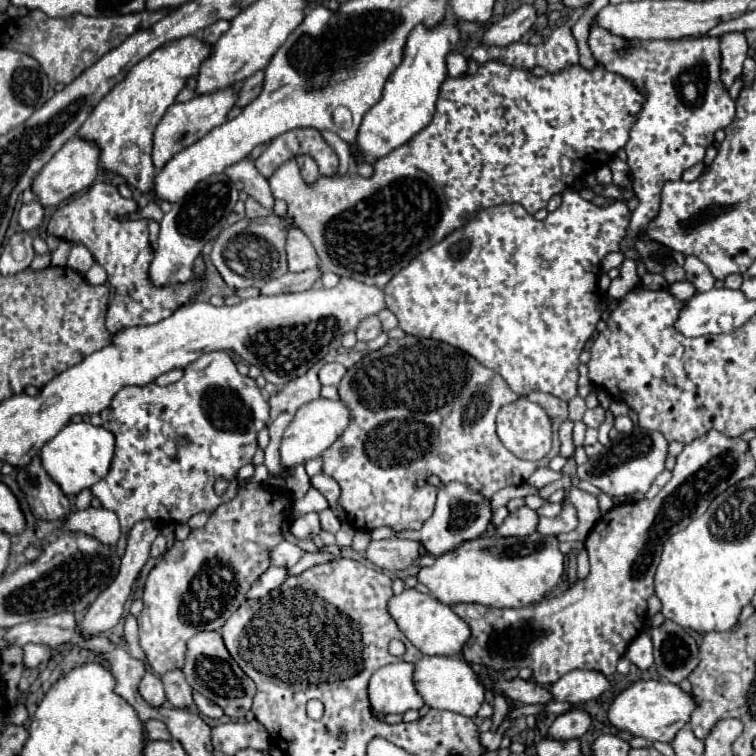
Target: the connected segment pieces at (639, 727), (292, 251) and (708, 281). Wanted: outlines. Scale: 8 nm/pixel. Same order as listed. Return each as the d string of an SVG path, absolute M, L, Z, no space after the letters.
M641 679L615 697L607 715L611 725L621 731L645 737L649 741L671 743L675 733L681 727L685 727L685 723L689 721L693 709L695 709L695 699L689 693L683 693L679 685L673 685L669 681Z
M299 229L289 231L287 259L289 259L289 271L291 273L301 273L305 269L319 267L319 259L317 259L317 253L315 253L311 241Z
M697 257L685 259L685 273L687 273L687 281L691 281L697 287L697 291L709 291L715 285L715 279L713 279L709 267L703 261L699 261Z

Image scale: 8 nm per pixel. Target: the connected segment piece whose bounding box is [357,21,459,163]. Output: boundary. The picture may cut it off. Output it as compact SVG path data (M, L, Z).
M441 21L435 27L417 25L409 33L401 65L387 79L381 101L365 115L361 123L357 145L365 161L373 163L375 159L385 157L393 149L413 139L421 129L425 129L425 125L429 125L435 113L439 87L447 79L447 55L453 51L457 43L459 43L459 27L455 21L451 23Z

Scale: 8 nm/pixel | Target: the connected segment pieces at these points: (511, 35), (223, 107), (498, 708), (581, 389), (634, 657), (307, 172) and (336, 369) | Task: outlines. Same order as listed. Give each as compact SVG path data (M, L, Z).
M523 3L519 9L515 9L513 13L501 17L499 21L495 21L483 35L483 43L485 45L509 45L519 41L537 21L537 9L535 5L527 5Z
M229 85L225 89L207 93L207 95L197 95L187 103L173 103L155 129L152 149L153 165L161 169L175 153L193 145L193 141L199 141L201 137L205 137L205 133L209 133L213 127L225 123L227 113L233 109L235 101L237 101L237 85Z
M495 695L495 701L493 701L493 727L491 727L491 731L499 729L505 713L507 713L507 701L505 701L505 697L503 695Z
M579 365L579 385L577 385L577 393L585 399L591 391L593 391L595 387L593 387L593 383L589 381L589 377L587 377L587 365Z
M643 631L639 633L631 643L625 653L631 663L635 663L639 669L649 669L653 665L653 643L649 641L649 633Z
M297 155L297 165L301 169L301 175L307 183L313 183L317 177L319 177L319 171L317 171L317 163L313 157L309 155Z
M327 363L319 371L319 381L321 381L321 385L339 385L339 381L343 379L345 373L347 373L347 369L341 363Z

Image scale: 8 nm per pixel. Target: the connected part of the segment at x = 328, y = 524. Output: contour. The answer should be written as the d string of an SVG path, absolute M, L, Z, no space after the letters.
M321 511L321 527L323 527L325 531L337 533L339 527L341 527L341 522L331 511Z

